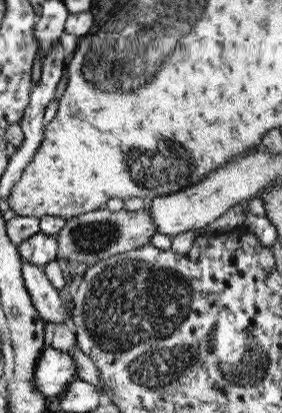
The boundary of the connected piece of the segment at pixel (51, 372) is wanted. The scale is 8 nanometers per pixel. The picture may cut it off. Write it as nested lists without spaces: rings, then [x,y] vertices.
[[[45,348],[38,354],[35,360],[35,370],[33,370],[33,385],[43,397],[58,397],[66,389],[66,385],[76,378],[75,363],[68,352],[60,352],[56,349]]]

